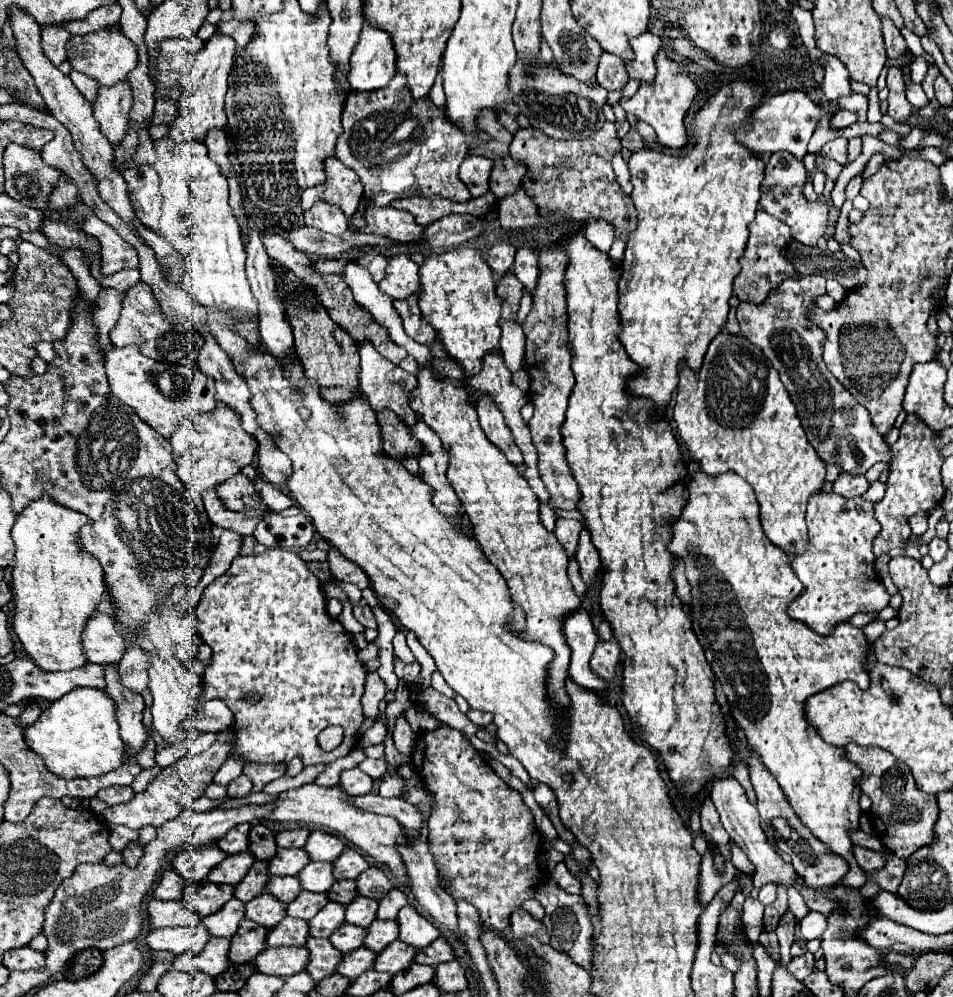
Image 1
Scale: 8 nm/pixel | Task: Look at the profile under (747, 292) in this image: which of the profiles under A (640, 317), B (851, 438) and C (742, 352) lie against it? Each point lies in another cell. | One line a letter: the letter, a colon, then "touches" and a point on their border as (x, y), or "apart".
A: touches (743, 252)
B: touches (770, 292)
C: apart

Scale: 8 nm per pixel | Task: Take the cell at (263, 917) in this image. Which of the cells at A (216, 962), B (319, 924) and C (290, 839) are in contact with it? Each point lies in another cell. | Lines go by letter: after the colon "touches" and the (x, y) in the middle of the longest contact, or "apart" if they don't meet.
A: apart
B: apart
C: apart

